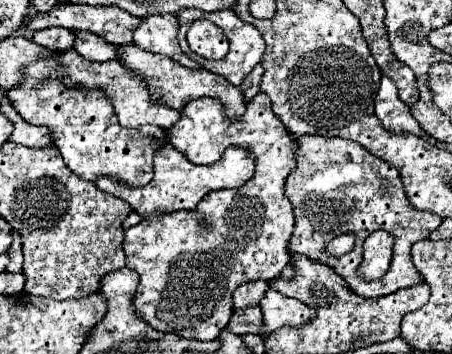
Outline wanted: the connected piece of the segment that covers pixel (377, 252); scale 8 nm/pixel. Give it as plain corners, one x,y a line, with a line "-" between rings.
377,230
365,240
363,262
359,264
359,276
363,280
379,280
389,270
393,244
395,236
385,230

